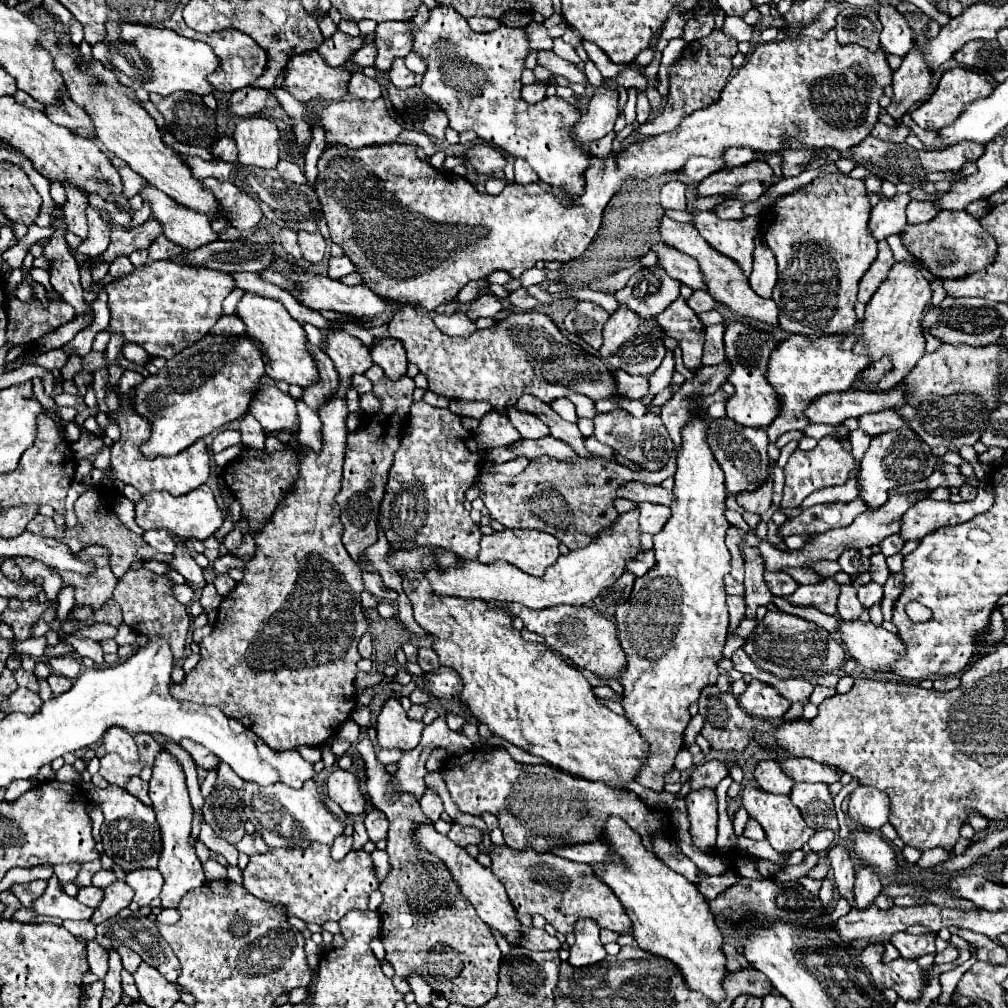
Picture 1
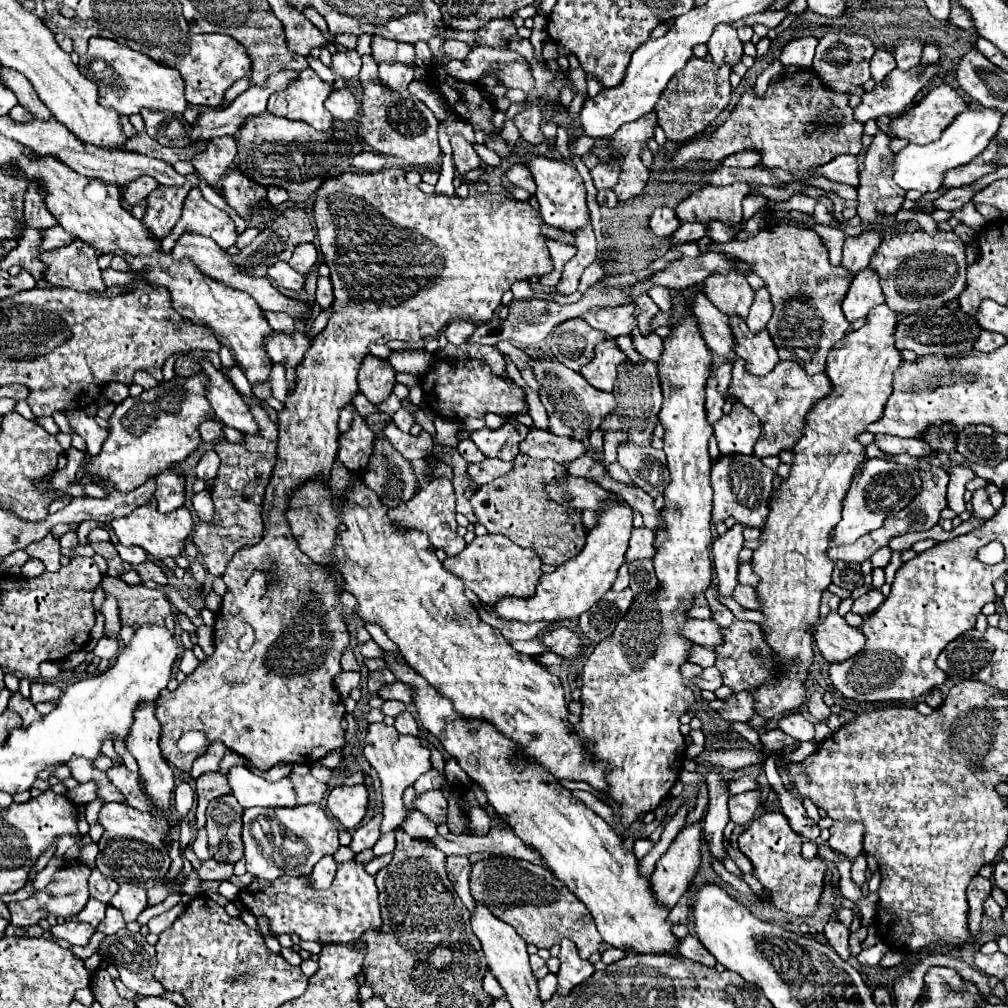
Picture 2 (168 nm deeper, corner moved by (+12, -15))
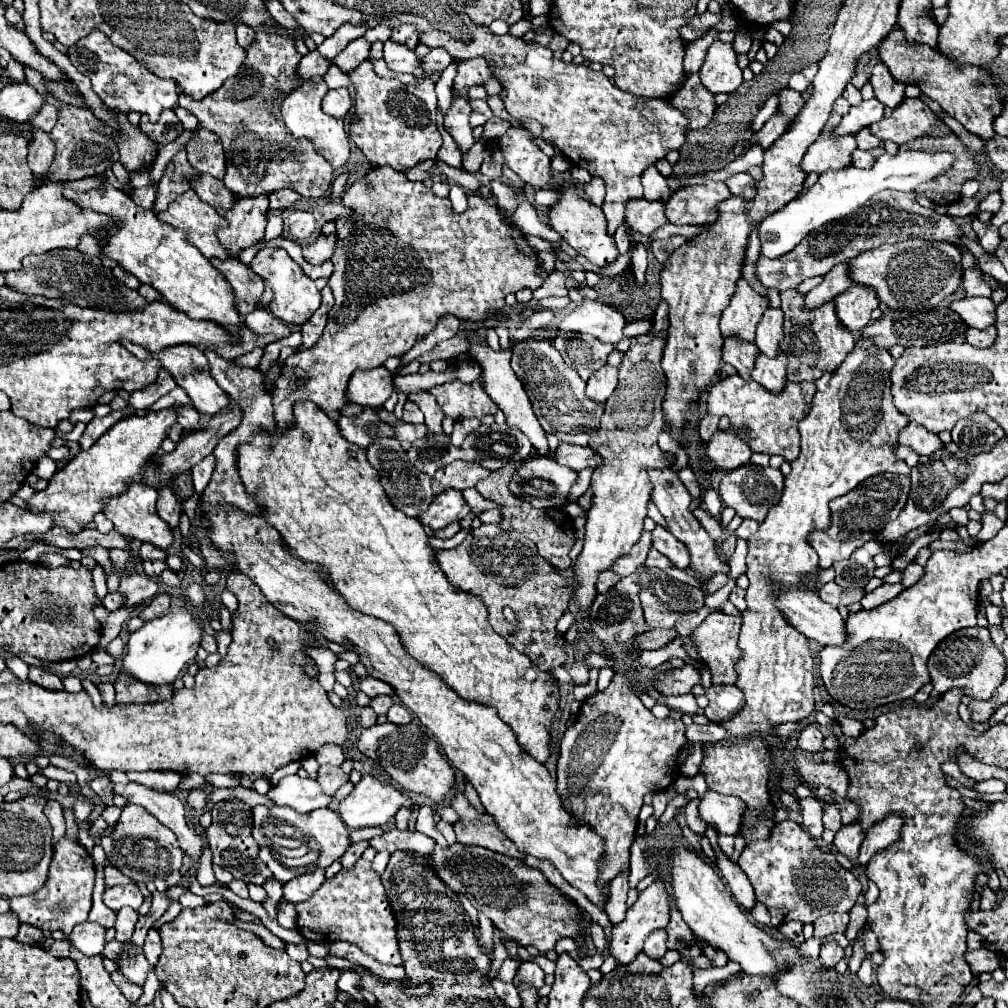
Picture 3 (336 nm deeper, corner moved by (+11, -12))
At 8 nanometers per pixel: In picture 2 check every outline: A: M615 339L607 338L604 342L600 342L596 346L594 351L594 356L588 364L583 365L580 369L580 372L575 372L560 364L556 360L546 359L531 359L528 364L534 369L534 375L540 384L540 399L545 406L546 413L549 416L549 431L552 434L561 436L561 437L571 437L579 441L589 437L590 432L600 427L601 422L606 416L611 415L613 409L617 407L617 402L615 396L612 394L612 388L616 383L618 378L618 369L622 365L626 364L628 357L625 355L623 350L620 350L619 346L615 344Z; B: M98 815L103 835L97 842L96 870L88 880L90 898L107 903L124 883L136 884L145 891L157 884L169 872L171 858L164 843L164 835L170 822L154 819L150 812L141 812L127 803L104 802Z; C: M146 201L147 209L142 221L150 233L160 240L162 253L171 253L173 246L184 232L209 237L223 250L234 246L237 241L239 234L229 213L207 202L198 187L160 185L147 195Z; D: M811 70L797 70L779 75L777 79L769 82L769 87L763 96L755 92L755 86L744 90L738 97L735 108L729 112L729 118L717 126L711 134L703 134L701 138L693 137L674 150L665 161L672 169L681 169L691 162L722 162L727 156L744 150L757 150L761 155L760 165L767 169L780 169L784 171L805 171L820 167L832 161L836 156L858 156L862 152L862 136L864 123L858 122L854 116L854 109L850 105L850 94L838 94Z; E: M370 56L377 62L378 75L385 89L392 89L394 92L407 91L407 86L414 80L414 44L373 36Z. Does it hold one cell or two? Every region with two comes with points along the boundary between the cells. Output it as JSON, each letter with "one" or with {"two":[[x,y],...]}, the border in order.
{"A":{"two":[[580,372],[597,389],[611,392]]},"B":{"two":[[96,870],[98,869],[104,875],[112,877],[119,884]]},"C":{"two":[[191,187],[185,196],[178,220],[165,237],[160,240]]},"D":"one","E":{"two":[[378,65],[381,62],[400,62],[412,65]]}}

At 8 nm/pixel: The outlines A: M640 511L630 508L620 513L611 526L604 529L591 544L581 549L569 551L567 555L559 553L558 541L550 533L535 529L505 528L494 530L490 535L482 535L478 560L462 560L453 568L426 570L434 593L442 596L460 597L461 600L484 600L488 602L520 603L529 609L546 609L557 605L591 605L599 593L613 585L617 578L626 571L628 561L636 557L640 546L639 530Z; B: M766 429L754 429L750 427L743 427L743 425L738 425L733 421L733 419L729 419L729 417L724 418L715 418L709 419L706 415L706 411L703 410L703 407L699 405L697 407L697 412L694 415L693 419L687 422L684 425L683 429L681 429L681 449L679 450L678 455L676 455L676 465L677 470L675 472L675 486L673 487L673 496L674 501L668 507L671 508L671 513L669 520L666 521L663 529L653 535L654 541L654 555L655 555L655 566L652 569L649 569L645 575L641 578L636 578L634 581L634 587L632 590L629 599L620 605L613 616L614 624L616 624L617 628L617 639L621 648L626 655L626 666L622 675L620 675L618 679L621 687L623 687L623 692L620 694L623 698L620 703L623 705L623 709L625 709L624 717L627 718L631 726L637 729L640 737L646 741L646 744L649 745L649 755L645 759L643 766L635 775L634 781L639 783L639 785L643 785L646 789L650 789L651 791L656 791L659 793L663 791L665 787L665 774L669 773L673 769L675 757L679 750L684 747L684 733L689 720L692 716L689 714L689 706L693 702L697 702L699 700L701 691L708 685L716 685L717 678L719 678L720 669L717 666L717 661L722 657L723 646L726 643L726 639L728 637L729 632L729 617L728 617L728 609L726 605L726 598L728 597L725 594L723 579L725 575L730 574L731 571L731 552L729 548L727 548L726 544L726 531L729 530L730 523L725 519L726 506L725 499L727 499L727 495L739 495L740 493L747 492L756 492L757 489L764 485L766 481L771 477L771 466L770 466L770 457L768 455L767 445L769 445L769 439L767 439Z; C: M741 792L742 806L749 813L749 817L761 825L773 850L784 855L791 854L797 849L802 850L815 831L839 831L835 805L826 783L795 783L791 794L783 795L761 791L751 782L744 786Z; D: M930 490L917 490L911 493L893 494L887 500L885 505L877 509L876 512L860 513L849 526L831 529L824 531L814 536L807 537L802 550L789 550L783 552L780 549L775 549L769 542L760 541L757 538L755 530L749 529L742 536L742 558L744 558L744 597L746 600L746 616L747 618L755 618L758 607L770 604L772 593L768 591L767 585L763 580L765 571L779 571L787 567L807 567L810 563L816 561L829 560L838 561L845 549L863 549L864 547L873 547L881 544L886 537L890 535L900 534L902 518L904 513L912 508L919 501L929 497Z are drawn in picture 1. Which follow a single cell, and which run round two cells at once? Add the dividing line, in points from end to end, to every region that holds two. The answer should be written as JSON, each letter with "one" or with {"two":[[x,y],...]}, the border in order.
{"A":{"two":[[561,555],[538,576],[517,569],[504,560],[487,564],[477,560]]},"B":{"two":[[709,419],[707,441],[714,459],[723,471],[724,485],[728,493]]},"C":{"two":[[790,795],[790,801],[802,818],[815,830]]},"D":{"two":[[760,541],[758,549],[763,557],[763,565],[766,569]]}}

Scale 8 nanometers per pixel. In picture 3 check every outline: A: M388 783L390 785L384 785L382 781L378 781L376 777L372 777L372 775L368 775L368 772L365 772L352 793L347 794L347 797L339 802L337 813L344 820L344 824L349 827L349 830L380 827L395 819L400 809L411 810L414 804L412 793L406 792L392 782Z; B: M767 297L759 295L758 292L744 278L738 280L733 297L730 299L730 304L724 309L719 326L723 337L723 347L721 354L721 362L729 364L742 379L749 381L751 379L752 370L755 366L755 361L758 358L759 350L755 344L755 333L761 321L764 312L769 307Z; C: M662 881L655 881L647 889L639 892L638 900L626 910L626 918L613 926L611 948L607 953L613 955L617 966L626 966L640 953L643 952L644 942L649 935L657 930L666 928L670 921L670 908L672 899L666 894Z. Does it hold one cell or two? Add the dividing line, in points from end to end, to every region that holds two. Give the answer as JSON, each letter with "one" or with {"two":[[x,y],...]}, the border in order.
{"A":"one","B":{"two":[[723,340],[728,336],[736,336],[741,340],[754,343]]},"C":"one"}

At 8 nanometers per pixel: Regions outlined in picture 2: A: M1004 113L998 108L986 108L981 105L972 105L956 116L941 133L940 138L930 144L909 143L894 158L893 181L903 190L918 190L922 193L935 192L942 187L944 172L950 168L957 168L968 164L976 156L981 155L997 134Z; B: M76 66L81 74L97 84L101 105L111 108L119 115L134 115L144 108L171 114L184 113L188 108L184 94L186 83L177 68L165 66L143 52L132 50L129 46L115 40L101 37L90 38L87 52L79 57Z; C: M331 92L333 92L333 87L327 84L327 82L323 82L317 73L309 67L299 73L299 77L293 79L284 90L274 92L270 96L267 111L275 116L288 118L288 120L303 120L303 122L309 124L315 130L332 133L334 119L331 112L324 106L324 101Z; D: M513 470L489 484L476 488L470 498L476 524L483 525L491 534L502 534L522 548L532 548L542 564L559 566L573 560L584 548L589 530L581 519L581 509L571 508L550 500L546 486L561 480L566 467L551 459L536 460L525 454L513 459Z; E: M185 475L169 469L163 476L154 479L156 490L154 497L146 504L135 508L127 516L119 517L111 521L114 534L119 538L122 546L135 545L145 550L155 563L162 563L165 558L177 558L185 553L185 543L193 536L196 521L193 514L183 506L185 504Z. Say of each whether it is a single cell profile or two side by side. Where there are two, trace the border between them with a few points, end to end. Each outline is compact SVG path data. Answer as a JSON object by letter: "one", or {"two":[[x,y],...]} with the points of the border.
{"A":"one","B":"one","C":"one","D":"one","E":{"two":[[155,496],[157,507],[163,513],[169,513],[182,506]]}}

